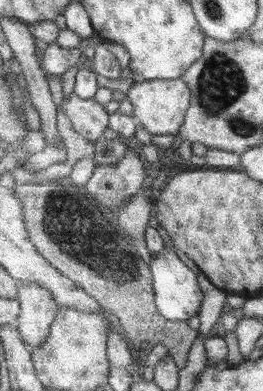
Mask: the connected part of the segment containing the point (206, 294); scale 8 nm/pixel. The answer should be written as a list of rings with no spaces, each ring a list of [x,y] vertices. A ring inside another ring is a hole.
[[[187,262],[187,266],[193,270],[193,274],[197,276],[197,282],[199,282],[199,288],[201,289],[202,299],[198,310],[199,327],[196,331],[205,340],[208,336],[209,328],[213,326],[213,323],[219,317],[219,312],[223,308],[226,292],[217,288],[214,284],[211,284],[204,274],[201,274],[198,270],[195,270],[195,266],[191,262]]]

